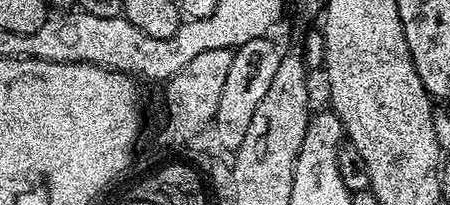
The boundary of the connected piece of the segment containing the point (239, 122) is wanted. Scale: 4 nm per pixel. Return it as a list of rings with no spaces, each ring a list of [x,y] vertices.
[[[266,36],[253,38],[234,50],[234,59],[229,67],[229,74],[225,77],[225,88],[222,89],[221,101],[213,120],[215,137],[220,147],[228,153],[234,153],[243,142],[251,117],[265,96],[279,67],[281,51],[278,51],[270,39]]]

